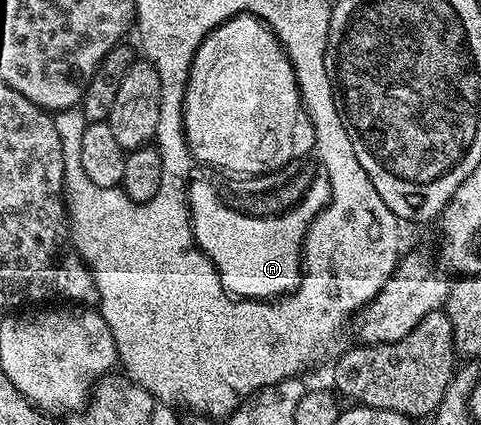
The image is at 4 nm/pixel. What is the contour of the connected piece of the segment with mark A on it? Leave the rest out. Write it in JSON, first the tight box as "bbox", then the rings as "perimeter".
{"bbox":[193,174,333,300],"perimeter":[[[319,174],[310,186],[299,207],[281,212],[279,216],[251,216],[246,211],[226,202],[213,190],[203,193],[196,206],[193,206],[193,221],[196,231],[201,232],[203,249],[220,272],[231,294],[245,300],[273,300],[277,290],[289,289],[297,280],[297,250],[305,239],[301,235],[301,226],[317,219],[322,210],[332,201],[333,189],[328,175]]]}

